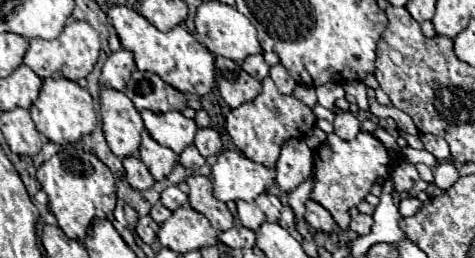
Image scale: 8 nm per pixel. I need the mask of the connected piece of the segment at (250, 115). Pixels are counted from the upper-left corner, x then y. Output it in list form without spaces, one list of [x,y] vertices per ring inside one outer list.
[[[272,78],[262,80],[262,92],[256,96],[252,102],[246,102],[226,116],[226,130],[232,138],[232,142],[244,152],[246,158],[264,164],[264,166],[274,166],[278,156],[280,156],[280,146],[288,138],[300,138],[306,132],[314,128],[316,116],[312,108],[304,106],[300,100],[294,96],[284,96],[276,90]]]

